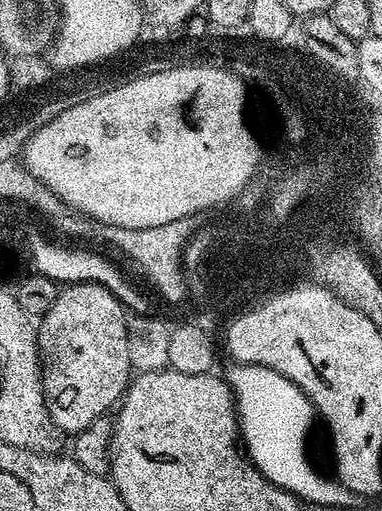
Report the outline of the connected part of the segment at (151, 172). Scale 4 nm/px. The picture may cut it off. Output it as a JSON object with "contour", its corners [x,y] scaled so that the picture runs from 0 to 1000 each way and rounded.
{"contour":[[[474,135],[471,141],[440,139],[432,149],[353,149],[325,160],[306,160],[298,172],[264,180],[257,188],[233,188],[225,196],[204,194],[181,211],[165,215],[141,235],[110,245],[115,258],[97,260],[76,282],[76,323],[102,344],[126,352],[170,384],[173,401],[238,431],[280,436],[304,446],[361,448],[380,444],[427,442],[429,436],[458,434],[484,425],[505,427],[513,415],[537,415],[565,399],[615,391],[623,380],[652,358],[649,342],[660,337],[673,284],[631,241],[634,162],[584,141],[545,135]]]}

